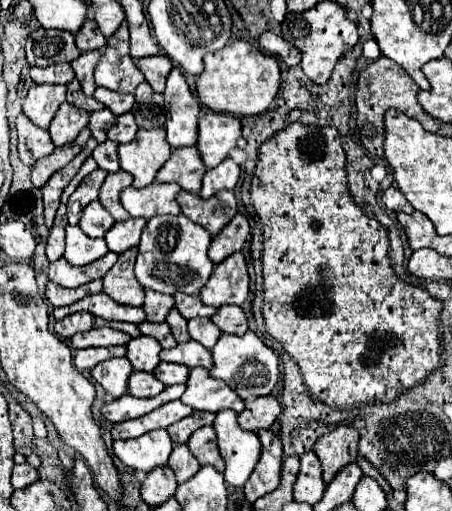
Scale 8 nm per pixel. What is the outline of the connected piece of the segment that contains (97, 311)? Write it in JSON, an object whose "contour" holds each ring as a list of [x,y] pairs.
{"contour":[[[106,293],[86,295],[84,299],[80,299],[72,305],[58,307],[58,309],[54,309],[54,317],[58,321],[58,319],[64,319],[66,315],[70,315],[70,313],[76,313],[76,311],[88,311],[96,317],[106,319],[106,321],[128,321],[128,323],[136,323],[136,325],[146,319],[144,311],[140,307],[120,305],[114,299],[110,299]]]}

